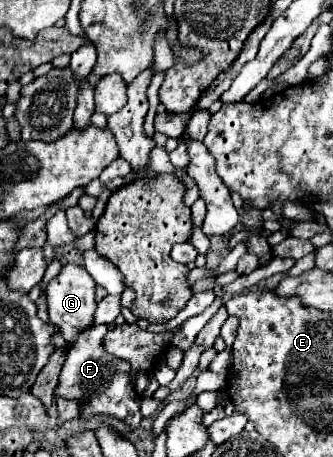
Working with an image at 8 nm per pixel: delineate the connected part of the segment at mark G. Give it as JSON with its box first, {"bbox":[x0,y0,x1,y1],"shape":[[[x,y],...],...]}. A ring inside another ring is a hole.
{"bbox":[47,264,95,342],"shape":[[[65,264],[61,272],[49,282],[47,286],[47,308],[49,308],[49,320],[59,326],[63,338],[67,342],[75,340],[77,334],[93,324],[93,312],[95,312],[95,280],[91,274],[79,266],[79,264]]]}

